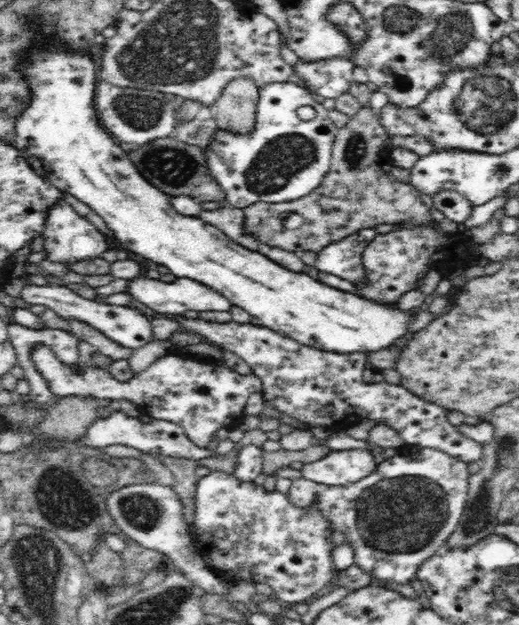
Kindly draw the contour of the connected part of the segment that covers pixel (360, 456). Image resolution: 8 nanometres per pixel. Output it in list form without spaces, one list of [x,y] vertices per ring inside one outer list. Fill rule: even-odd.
[[[368,449],[339,450],[330,451],[316,462],[304,463],[301,472],[304,478],[318,484],[344,486],[372,474],[376,465]]]

